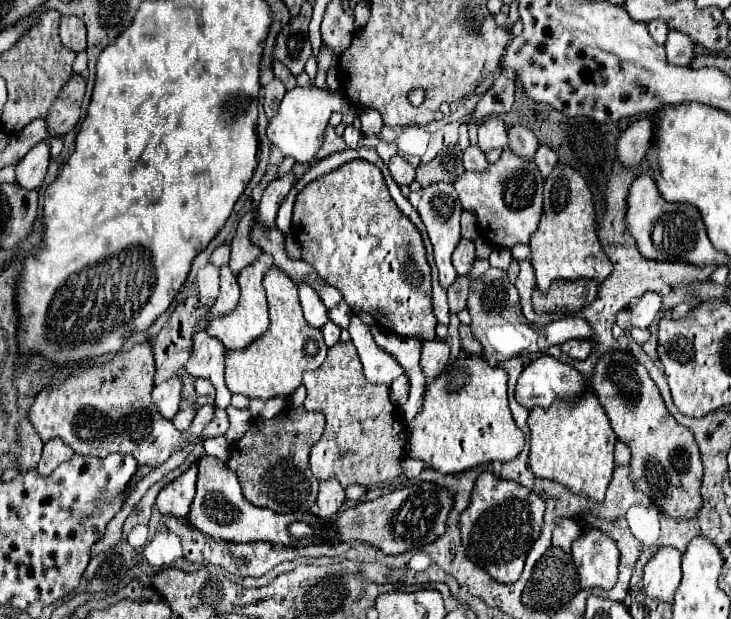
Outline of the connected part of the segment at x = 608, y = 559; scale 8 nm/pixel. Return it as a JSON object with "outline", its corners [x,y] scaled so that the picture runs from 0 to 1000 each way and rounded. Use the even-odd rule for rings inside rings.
{"outline":[[[802,848],[793,868],[782,877],[782,903],[793,929],[793,945],[802,948],[840,948],[845,935],[845,884],[826,858]]]}

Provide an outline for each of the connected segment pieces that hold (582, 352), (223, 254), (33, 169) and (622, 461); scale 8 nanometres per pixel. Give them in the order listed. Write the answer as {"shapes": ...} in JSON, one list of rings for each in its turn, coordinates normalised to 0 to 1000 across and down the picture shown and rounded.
{"shapes":[[[[782,548],[782,551],[769,554],[766,564],[769,564],[769,570],[774,570],[782,580],[802,580],[807,574],[810,554],[807,554],[807,548]]],[[[302,396],[293,404],[289,412],[287,425],[297,435],[312,428],[315,418],[315,396]]],[[[63,228],[49,231],[22,267],[22,296],[33,305],[55,305],[68,263],[68,234]]],[[[845,712],[845,716],[843,716],[840,745],[843,745],[843,751],[859,751],[859,748],[862,748],[862,725],[859,725],[851,712]]]]}

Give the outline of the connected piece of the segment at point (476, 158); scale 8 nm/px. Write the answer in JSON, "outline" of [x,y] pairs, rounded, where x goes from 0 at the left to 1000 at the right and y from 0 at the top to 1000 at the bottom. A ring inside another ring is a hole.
{"outline":[[[643,234],[635,241],[635,250],[632,250],[632,263],[640,276],[659,276],[668,270],[668,260],[662,254],[662,244],[657,244],[657,237],[651,234]]]}

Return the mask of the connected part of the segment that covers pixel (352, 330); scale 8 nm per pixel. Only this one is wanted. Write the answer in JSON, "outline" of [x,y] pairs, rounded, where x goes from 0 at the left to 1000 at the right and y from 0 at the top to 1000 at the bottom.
{"outline":[[[490,509],[479,512],[476,538],[482,544],[482,554],[490,564],[490,574],[498,593],[498,606],[503,616],[534,622],[550,603],[550,593],[544,590],[544,583],[536,580],[534,570],[528,570],[525,564],[514,557],[509,538],[503,535],[503,525],[498,525],[490,515]]]}

